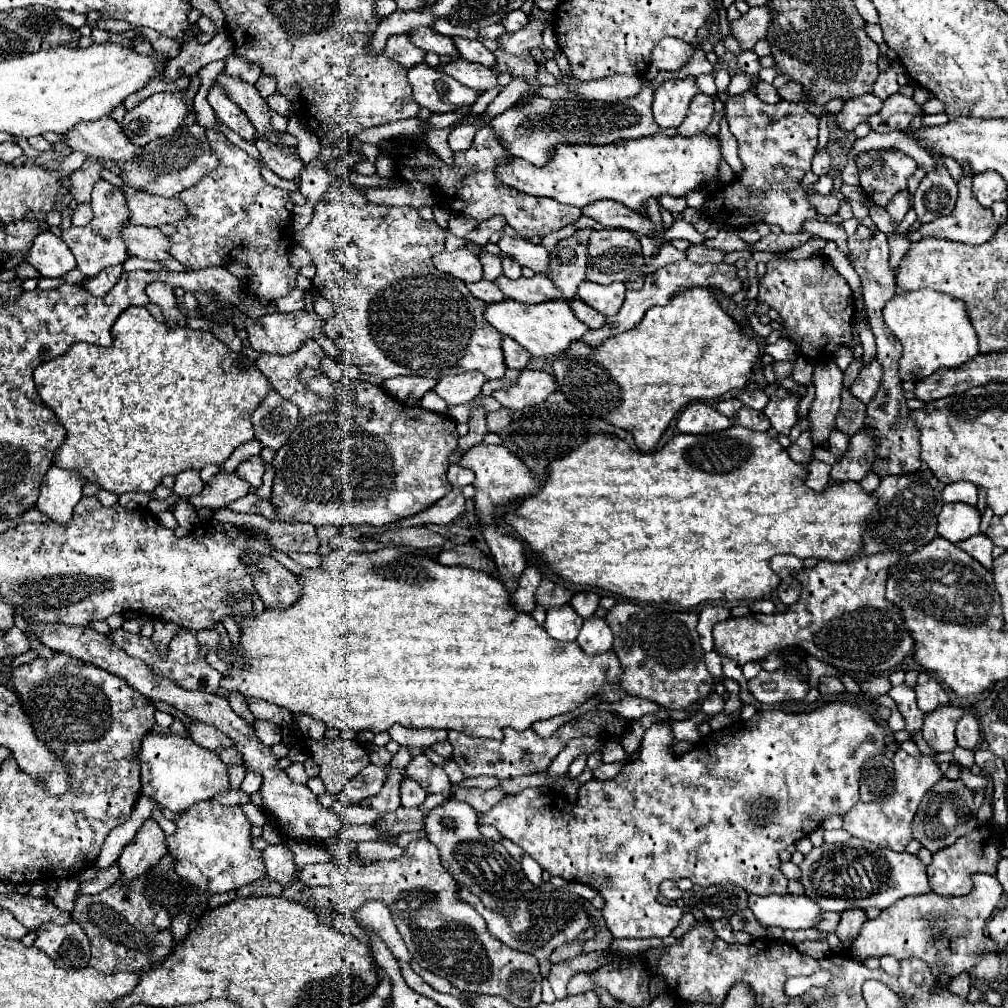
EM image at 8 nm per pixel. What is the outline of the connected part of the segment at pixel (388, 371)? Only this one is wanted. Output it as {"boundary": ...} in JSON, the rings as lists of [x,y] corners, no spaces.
{"boundary":[[[341,178],[337,184],[333,184],[325,192],[321,202],[315,204],[311,222],[303,230],[294,233],[294,241],[294,246],[303,246],[313,256],[313,264],[317,268],[313,284],[315,284],[317,292],[335,306],[335,316],[325,322],[327,338],[331,338],[339,346],[341,352],[349,352],[353,364],[359,366],[361,372],[379,376],[383,380],[393,378],[393,376],[407,376],[407,374],[409,376],[417,374],[417,376],[427,376],[427,378],[439,380],[441,376],[447,376],[447,374],[461,374],[461,370],[463,372],[479,370],[487,380],[503,378],[507,368],[505,368],[503,350],[501,350],[501,334],[497,334],[497,330],[493,330],[493,326],[489,326],[489,322],[485,322],[485,302],[481,302],[479,298],[473,298],[473,294],[469,294],[469,288],[465,286],[465,282],[461,282],[459,278],[453,278],[449,274],[441,274],[433,266],[433,262],[431,262],[433,254],[437,254],[437,252],[441,252],[445,248],[445,234],[437,224],[431,224],[431,222],[423,220],[415,208],[409,208],[409,206],[403,206],[403,208],[373,206],[361,196],[361,190],[357,188],[357,184],[349,182],[347,178]]]}

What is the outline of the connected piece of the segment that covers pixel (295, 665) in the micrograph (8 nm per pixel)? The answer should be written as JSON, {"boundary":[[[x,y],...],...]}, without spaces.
{"boundary":[[[383,548],[375,552],[363,552],[363,554],[333,550],[329,556],[323,558],[323,564],[319,568],[305,570],[303,576],[299,578],[299,584],[303,588],[303,596],[291,608],[277,610],[277,612],[265,610],[261,616],[257,618],[251,616],[241,622],[243,626],[241,648],[245,650],[243,658],[249,664],[249,668],[243,670],[231,650],[231,660],[233,660],[231,676],[223,678],[221,686],[227,690],[237,690],[243,696],[253,696],[253,698],[261,698],[271,704],[283,706],[295,714],[297,712],[311,714],[313,718],[323,720],[327,729],[339,730],[343,740],[356,740],[356,732],[359,730],[381,732],[381,730],[389,730],[393,724],[401,724],[411,730],[445,728],[445,730],[457,730],[457,732],[471,734],[471,736],[501,740],[505,728],[527,730],[537,720],[547,720],[547,718],[577,710],[581,704],[585,704],[593,696],[597,696],[599,702],[607,702],[607,704],[619,702],[627,696],[627,694],[621,694],[621,688],[617,686],[617,678],[621,678],[621,664],[617,662],[617,654],[613,650],[609,650],[609,654],[589,656],[581,652],[581,646],[577,646],[577,642],[557,642],[549,638],[545,628],[539,626],[539,622],[531,614],[519,612],[513,606],[505,584],[485,572],[471,570],[465,566],[441,566],[439,562],[429,560],[425,556],[405,554],[401,548]]]}

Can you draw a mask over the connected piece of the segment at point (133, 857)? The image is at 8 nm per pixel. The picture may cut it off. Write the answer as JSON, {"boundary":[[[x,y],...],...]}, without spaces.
{"boundary":[[[151,818],[143,824],[143,828],[137,832],[133,842],[129,842],[119,858],[117,866],[121,872],[121,886],[131,884],[137,876],[145,874],[151,866],[159,862],[159,858],[165,854],[165,834],[159,828],[159,824]]]}

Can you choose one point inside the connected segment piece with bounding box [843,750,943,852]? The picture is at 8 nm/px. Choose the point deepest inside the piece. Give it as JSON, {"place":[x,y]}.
{"place":[888,823]}

